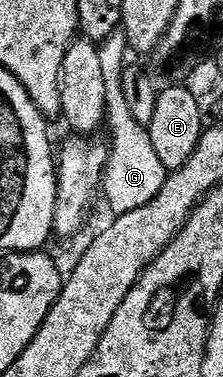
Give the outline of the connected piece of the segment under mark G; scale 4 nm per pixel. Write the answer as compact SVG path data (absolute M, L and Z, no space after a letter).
M122 30L114 32L109 38L105 38L105 42L99 45L99 53L101 54L101 70L105 77L105 102L107 103L106 127L111 127L111 140L109 139L109 151L107 153L107 169L103 172L103 183L101 185L102 199L107 199L107 204L112 208L115 216L121 214L129 214L129 210L137 210L141 206L145 206L145 202L153 202L153 198L157 198L157 194L161 190L161 186L165 186L168 178L168 170L165 166L161 166L161 158L157 158L157 150L153 150L153 142L149 128L141 125L133 119L131 111L125 103L125 93L122 90L122 74L123 69L129 64L129 45L127 36Z

